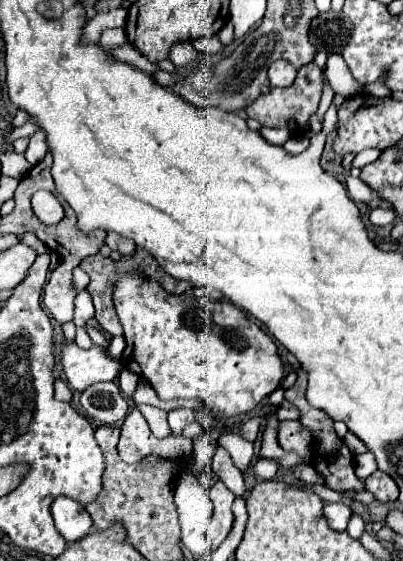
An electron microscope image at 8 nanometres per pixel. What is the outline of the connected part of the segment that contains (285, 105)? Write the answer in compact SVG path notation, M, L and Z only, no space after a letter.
M315 63L303 65L297 71L297 79L293 85L279 89L279 87L271 87L269 93L257 97L247 109L247 117L257 119L263 127L287 127L291 131L291 135L305 135L307 133L307 121L309 117L317 111L319 107L319 99L325 87L325 77L323 77L323 69Z

